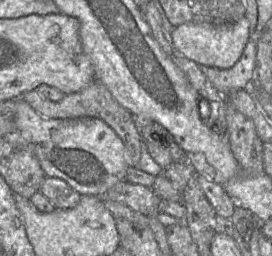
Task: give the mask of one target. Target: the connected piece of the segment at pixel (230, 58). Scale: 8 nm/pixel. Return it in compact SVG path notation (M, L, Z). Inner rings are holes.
M245 16L232 23L184 23L171 32L170 41L177 53L200 66L229 69L241 58L250 39L250 22Z

